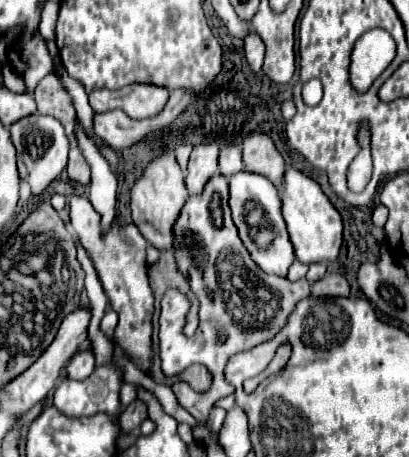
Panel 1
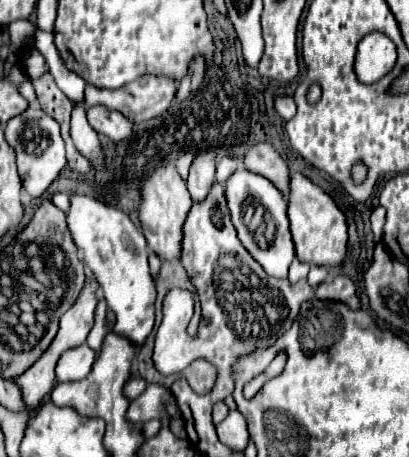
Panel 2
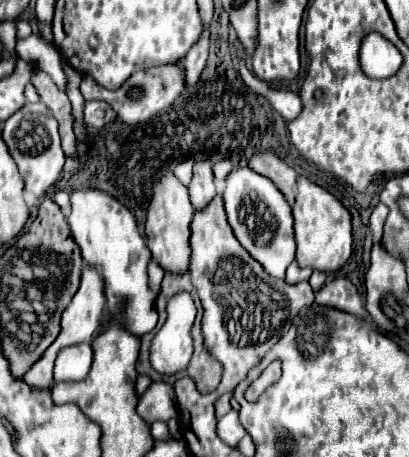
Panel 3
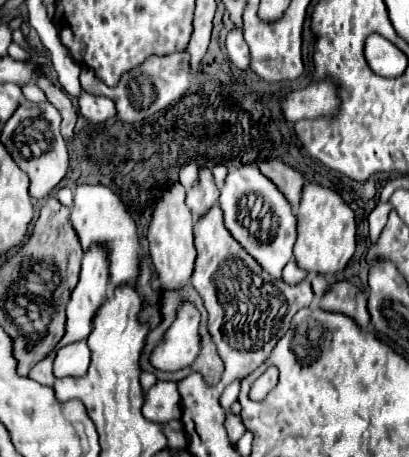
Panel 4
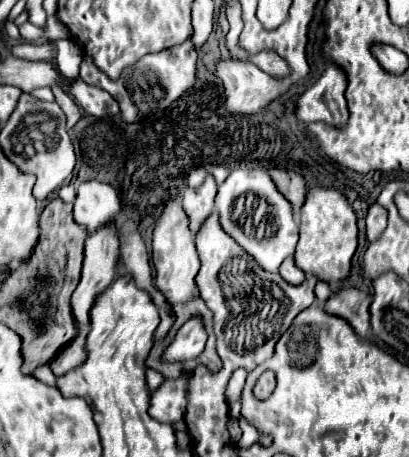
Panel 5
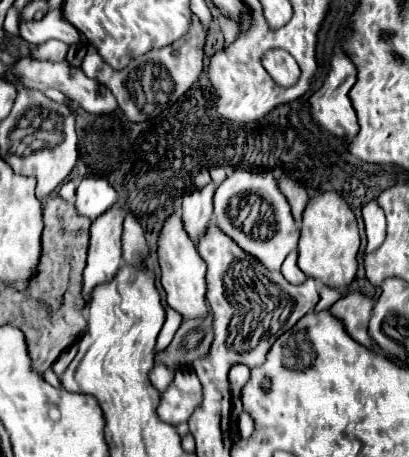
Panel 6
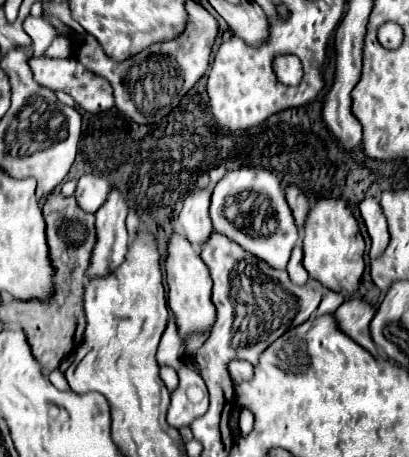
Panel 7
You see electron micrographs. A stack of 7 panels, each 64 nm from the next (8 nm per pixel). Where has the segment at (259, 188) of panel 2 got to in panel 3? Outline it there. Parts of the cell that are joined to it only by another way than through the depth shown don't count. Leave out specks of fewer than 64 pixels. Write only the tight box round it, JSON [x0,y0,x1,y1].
[222,168,294,278]

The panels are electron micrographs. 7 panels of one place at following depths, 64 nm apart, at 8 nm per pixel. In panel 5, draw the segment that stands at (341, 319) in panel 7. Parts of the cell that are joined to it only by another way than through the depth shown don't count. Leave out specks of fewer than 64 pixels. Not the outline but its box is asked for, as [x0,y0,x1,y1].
[324,288,372,340]

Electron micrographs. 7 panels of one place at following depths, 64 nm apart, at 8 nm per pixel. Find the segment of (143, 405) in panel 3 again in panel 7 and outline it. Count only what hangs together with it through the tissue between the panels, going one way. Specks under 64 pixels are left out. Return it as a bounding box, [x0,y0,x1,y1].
[166,366,208,428]

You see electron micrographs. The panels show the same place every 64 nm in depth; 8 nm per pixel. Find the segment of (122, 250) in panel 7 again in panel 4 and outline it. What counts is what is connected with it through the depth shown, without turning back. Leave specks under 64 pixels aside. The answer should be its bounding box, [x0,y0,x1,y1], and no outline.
[60,244,110,344]

